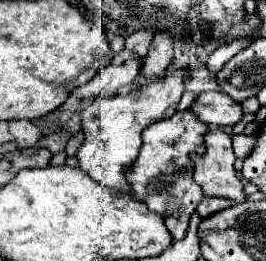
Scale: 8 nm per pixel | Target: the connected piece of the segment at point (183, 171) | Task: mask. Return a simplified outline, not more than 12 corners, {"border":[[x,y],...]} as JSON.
{"border":[[190,109],[148,125],[126,171],[174,239],[204,199],[192,153],[210,125]]}

